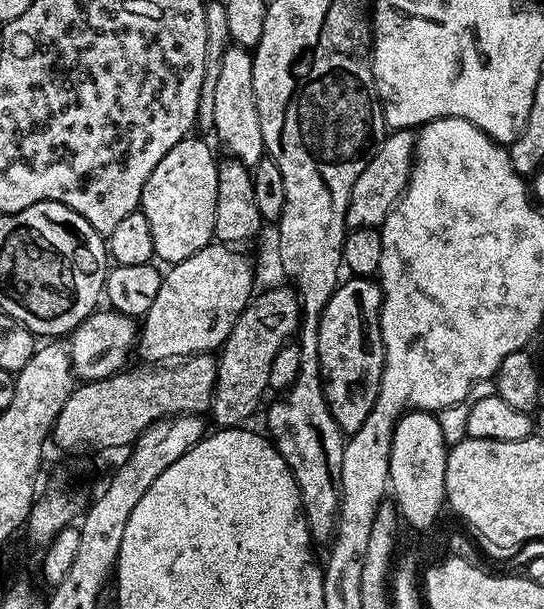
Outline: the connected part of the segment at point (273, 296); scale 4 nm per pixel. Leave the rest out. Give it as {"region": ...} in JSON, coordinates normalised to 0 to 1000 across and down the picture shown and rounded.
{"region":[[[493,473],[476,486],[478,481],[449,507],[438,529],[430,529],[412,570],[401,578],[397,632],[386,665],[386,685],[399,704],[438,703],[458,695],[456,688],[469,680],[485,644],[494,642],[504,581],[546,550],[551,537],[555,514],[542,473]]]}

